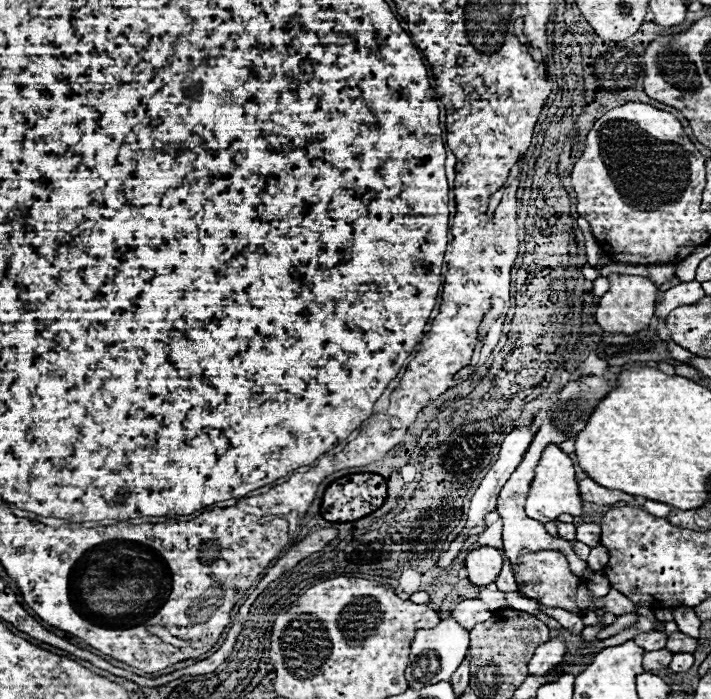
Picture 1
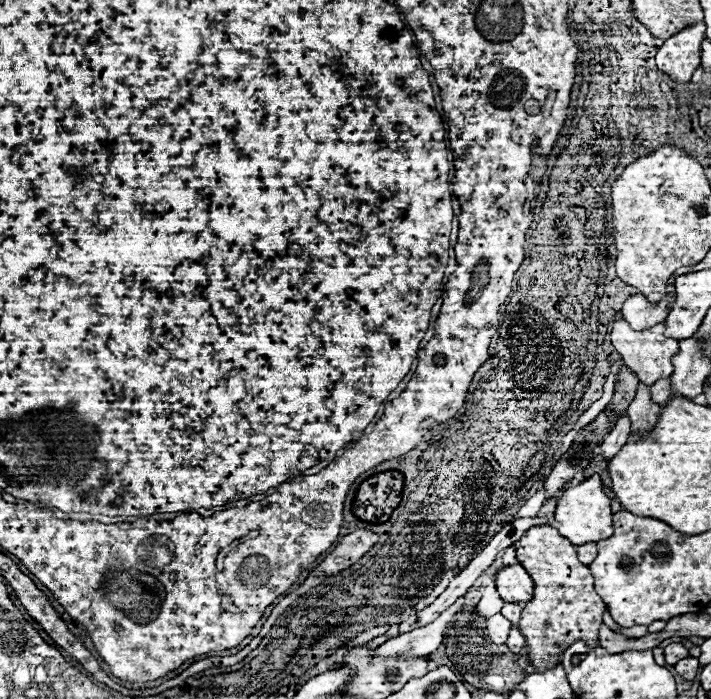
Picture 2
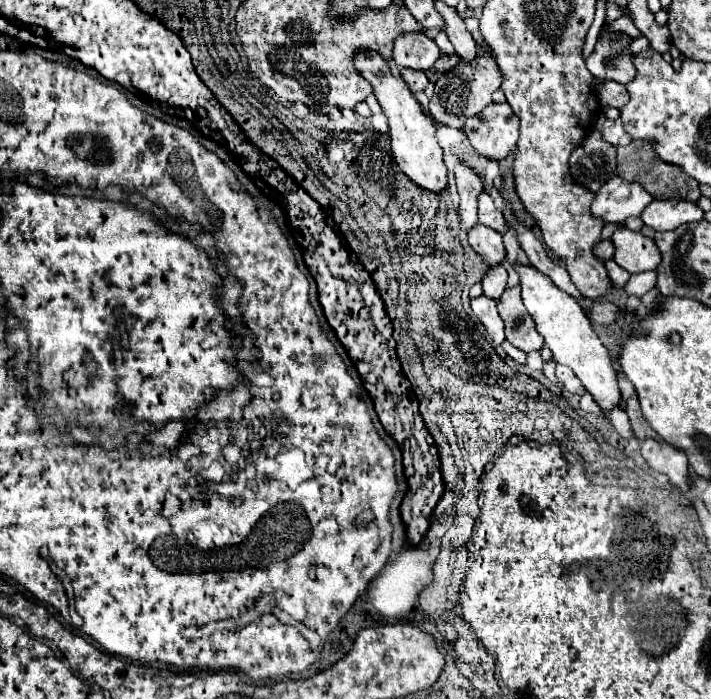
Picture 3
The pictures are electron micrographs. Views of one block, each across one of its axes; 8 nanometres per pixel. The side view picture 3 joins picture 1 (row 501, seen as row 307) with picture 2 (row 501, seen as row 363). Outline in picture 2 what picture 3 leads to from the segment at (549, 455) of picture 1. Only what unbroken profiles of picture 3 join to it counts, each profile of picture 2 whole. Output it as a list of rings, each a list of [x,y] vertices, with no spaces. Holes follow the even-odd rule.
[[[598,474],[582,480],[576,486],[570,486],[564,490],[564,496],[558,498],[556,514],[554,514],[554,526],[558,532],[568,538],[572,544],[586,544],[586,542],[598,542],[608,536],[612,536],[612,510],[610,510],[610,498],[604,494],[602,480]]]

